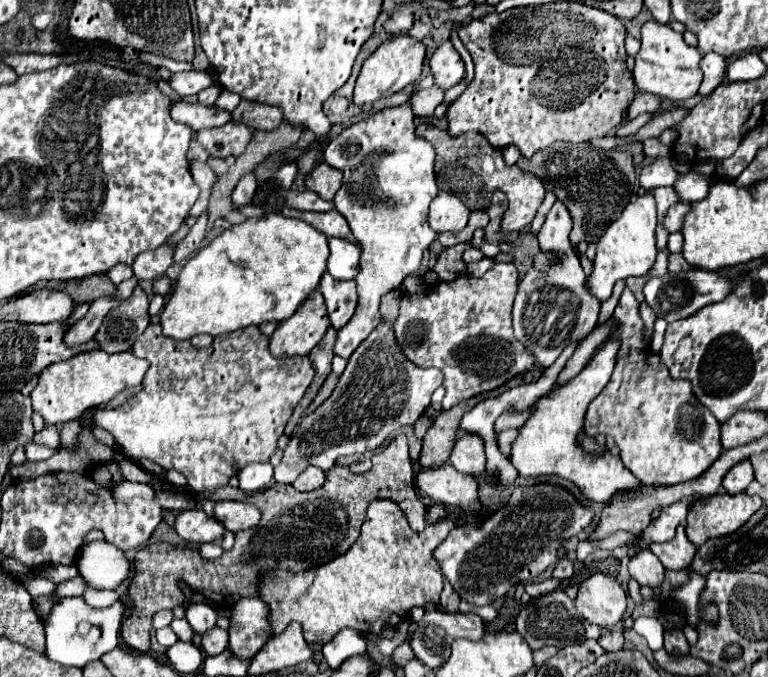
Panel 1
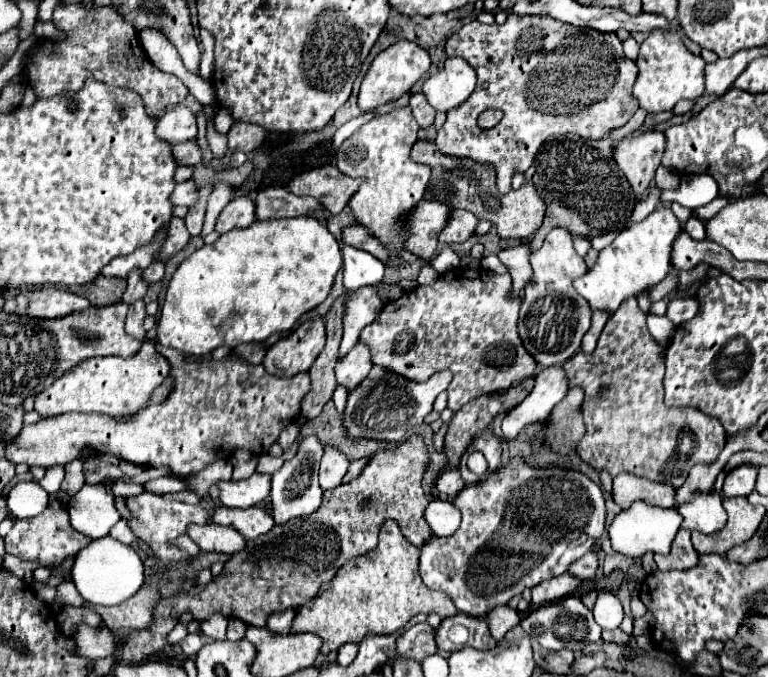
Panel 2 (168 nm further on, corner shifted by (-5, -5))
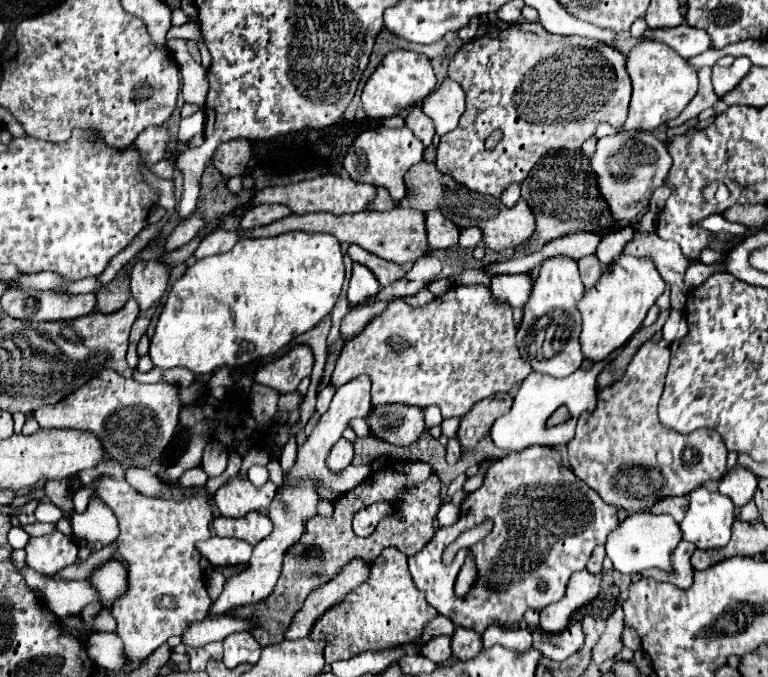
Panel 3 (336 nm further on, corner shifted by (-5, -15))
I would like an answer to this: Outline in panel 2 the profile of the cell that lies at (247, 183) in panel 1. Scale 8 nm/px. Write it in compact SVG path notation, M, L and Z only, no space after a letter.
M241 196L241 198L233 198L223 212L217 218L215 224L215 232L217 234L225 234L233 228L245 228L251 226L255 222L255 204L251 200L251 196Z

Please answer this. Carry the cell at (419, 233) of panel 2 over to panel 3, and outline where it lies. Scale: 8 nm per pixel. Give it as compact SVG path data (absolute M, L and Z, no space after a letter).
M395 206L387 212L357 212L349 216L333 216L329 212L313 212L313 214L291 214L285 220L277 220L269 224L269 228L257 228L257 232L243 232L245 238L261 238L261 236L277 236L289 230L303 230L303 232L325 232L335 236L339 242L359 244L367 252L403 264L403 262L417 262L421 256L429 252L427 242L427 228L425 228L425 214L411 208Z

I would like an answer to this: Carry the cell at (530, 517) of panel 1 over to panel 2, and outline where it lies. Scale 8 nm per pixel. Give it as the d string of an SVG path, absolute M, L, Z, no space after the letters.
M515 456L513 460L509 460L507 464L501 464L489 478L477 482L477 484L469 484L465 486L453 500L453 506L459 508L461 512L461 526L457 528L455 534L451 536L435 536L431 534L431 540L425 542L425 546L421 546L421 554L419 554L419 574L421 580L427 588L435 590L435 592L443 592L447 594L453 604L457 606L459 612L469 614L469 616L485 616L493 606L497 604L507 604L513 596L519 596L525 588L533 588L545 580L551 580L555 576L561 576L567 572L567 568L579 560L583 554L587 554L595 542L603 536L605 532L605 498L601 492L601 486L595 484L593 480L589 480L589 476L585 476L579 470L563 470L563 468L533 468L529 464L525 464L525 460L521 456Z

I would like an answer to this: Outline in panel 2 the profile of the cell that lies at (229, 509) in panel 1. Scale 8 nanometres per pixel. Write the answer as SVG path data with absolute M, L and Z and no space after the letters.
M219 506L213 514L213 522L221 524L221 526L231 526L249 540L257 538L273 528L273 516L259 506L247 508L247 510Z

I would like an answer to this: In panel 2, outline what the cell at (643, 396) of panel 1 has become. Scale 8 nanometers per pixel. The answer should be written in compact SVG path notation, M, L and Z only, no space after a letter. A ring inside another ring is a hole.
M627 298L607 320L595 352L577 352L563 366L571 388L579 386L585 390L581 406L585 436L577 442L577 456L597 474L607 472L615 478L629 472L679 488L691 466L711 464L721 454L727 436L717 418L695 408L667 408L663 404L665 360L661 350L659 342L647 330L637 298ZM685 442L691 442L687 452L683 448ZM679 456L685 458L683 470L679 470Z

